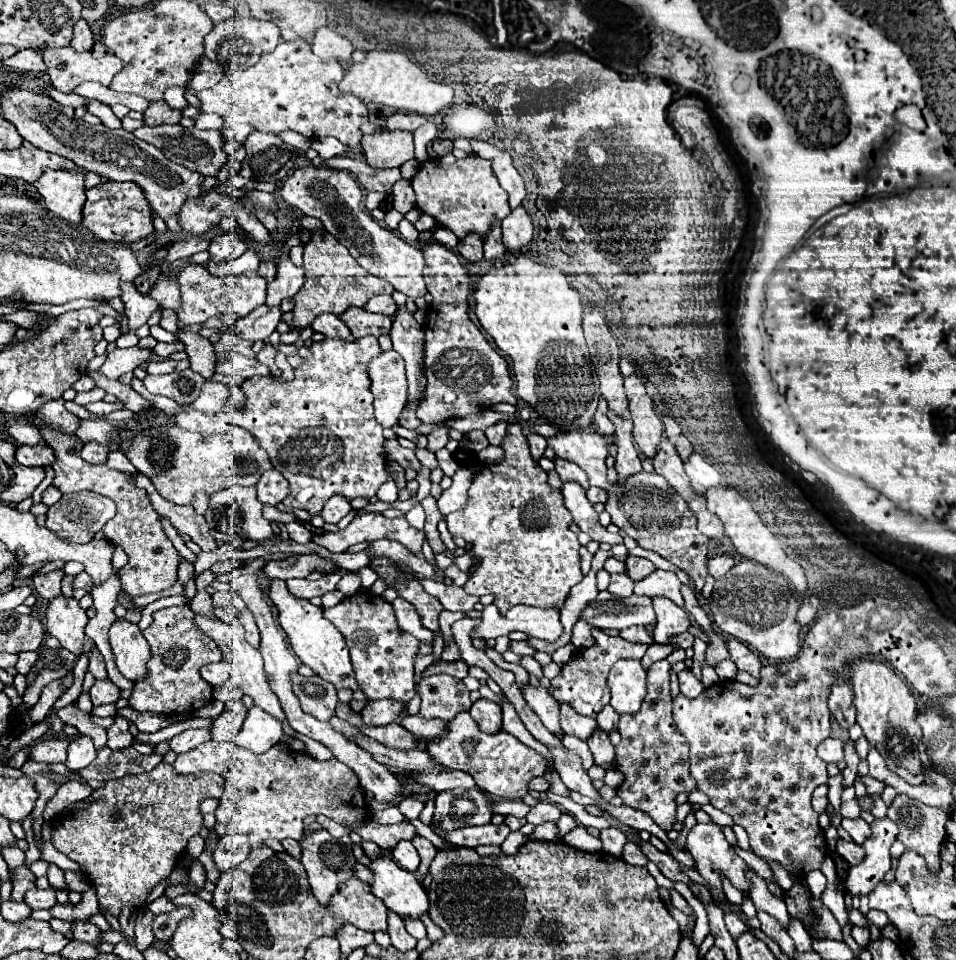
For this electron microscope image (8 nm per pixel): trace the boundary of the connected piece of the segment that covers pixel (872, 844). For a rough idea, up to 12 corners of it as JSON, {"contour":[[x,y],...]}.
{"contour":[[885,816],[871,824],[867,852],[839,890],[865,896],[891,868],[897,826]]}

